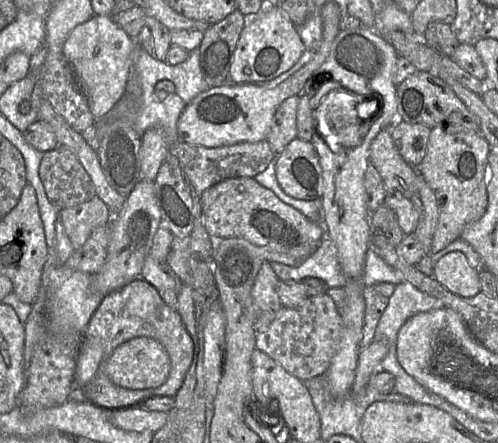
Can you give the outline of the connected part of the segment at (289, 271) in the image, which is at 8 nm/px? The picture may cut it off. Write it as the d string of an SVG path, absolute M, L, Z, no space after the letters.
M325 236L318 247L299 265L289 266L278 262L270 263L280 280L302 282L308 277L319 278L329 288L345 287L349 279L342 271L336 244Z

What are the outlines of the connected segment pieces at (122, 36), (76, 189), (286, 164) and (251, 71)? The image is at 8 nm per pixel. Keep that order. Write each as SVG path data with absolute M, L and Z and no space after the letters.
M94 15L77 25L66 38L62 52L70 63L95 118L104 116L125 94L133 51L133 38L111 16Z
M59 145L42 154L39 175L58 214L61 209L76 207L97 196L82 163L64 146Z
M293 139L275 157L276 177L289 196L299 200L320 199L323 174L316 148L311 141Z
M266 6L241 32L229 71L232 83L262 83L288 71L304 52L298 28L280 6Z

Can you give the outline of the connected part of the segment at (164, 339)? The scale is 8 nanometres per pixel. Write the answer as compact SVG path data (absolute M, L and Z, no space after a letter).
M138 278L124 287L115 290L102 298L102 301L91 317L85 332L86 337L97 337L103 341L104 361L112 354L112 352L124 342L141 336L151 337L157 340L165 348L169 355L170 370L166 381L156 387L148 388L148 391L154 390L156 396L169 396L174 397L178 390L181 388L185 376L191 366L194 356L194 344L191 336L189 335L179 312L170 307L161 297L155 287L149 282Z

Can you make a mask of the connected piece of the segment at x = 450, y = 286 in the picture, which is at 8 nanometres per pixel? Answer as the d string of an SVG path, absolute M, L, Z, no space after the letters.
M450 252L438 259L432 276L449 292L460 297L473 297L481 291L479 271L471 267L461 252Z

